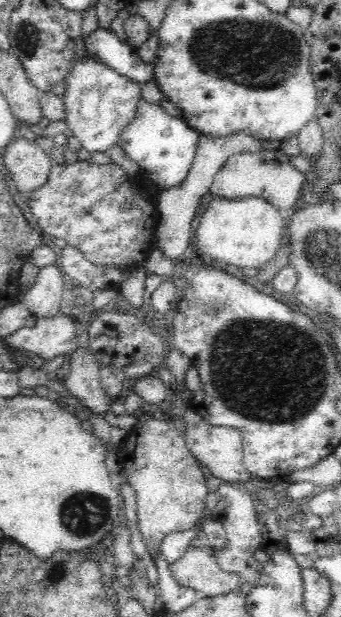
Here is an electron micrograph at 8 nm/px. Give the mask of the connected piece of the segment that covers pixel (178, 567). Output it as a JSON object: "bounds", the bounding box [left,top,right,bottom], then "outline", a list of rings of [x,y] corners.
{"bounds":[168,543,241,597],"outline":[[[206,543],[201,547],[187,547],[183,556],[168,565],[178,585],[193,589],[205,597],[225,595],[241,587],[241,577],[225,572],[216,561],[216,549]]]}

